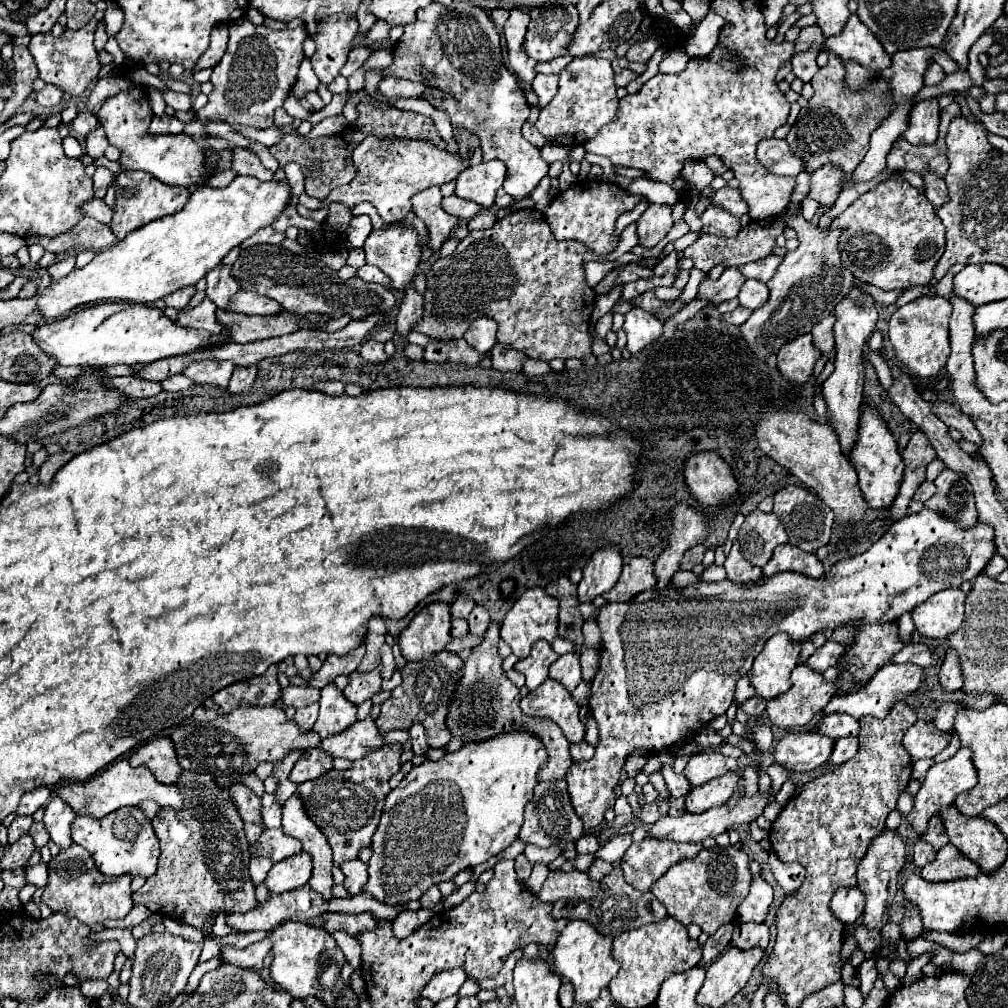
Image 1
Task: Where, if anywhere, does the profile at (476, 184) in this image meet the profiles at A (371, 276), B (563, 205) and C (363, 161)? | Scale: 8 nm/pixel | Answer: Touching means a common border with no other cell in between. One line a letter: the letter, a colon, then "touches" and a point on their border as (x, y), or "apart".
A: apart
B: apart
C: touches (461, 172)

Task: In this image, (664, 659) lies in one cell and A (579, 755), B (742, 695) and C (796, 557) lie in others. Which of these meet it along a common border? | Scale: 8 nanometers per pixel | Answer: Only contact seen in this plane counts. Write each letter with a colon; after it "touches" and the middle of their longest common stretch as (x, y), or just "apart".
A: touches (587, 760)
B: touches (736, 684)
C: touches (795, 572)

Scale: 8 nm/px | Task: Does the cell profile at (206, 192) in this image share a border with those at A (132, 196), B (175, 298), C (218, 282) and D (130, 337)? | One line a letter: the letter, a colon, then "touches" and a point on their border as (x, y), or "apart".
A: touches (158, 219)
B: touches (178, 288)
C: touches (212, 268)
D: touches (125, 300)

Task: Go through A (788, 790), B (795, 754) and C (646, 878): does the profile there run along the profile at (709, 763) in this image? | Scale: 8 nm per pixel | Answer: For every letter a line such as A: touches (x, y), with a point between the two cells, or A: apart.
A: apart
B: apart
C: apart

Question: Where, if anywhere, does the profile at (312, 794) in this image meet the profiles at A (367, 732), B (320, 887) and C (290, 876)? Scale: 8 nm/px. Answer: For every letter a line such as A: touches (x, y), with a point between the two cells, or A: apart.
A: touches (369, 752)
B: touches (316, 825)
C: apart

